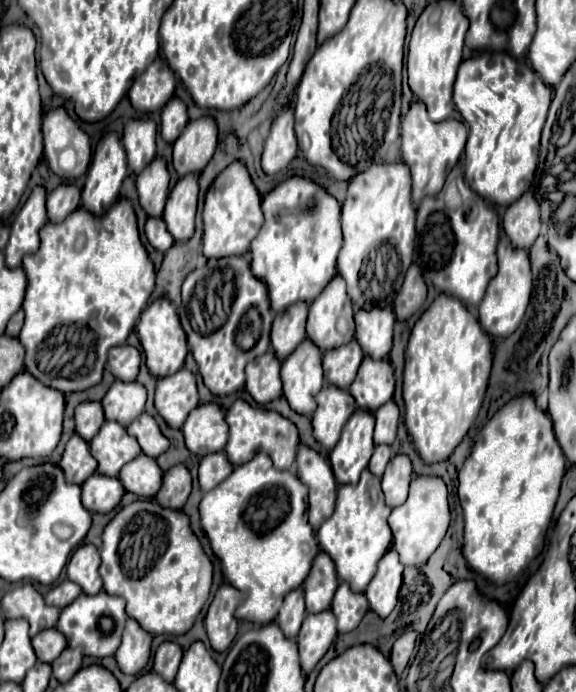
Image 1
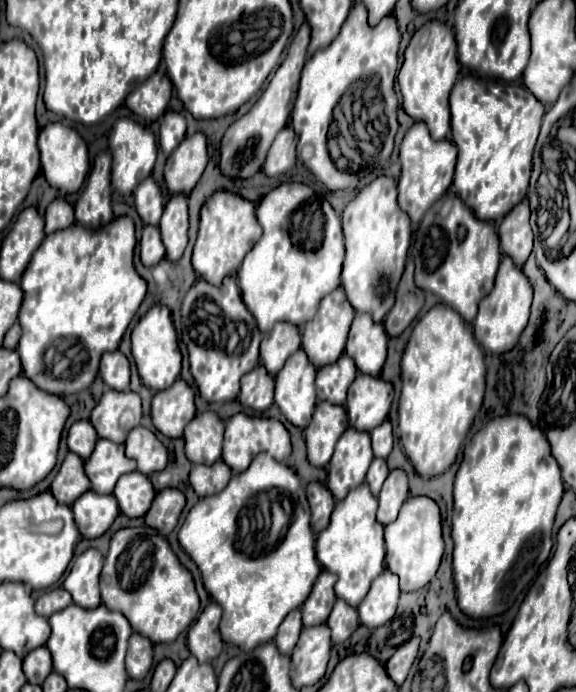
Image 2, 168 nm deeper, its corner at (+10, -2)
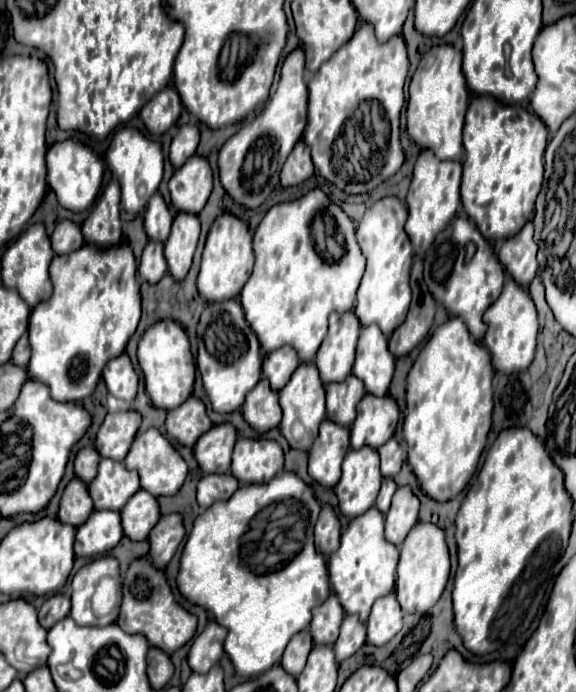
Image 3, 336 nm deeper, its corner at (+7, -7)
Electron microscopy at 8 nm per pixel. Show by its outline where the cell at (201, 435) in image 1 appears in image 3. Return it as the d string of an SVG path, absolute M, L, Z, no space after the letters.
M231 423L213 425L193 447L195 459L203 473L227 473L231 467L237 429Z

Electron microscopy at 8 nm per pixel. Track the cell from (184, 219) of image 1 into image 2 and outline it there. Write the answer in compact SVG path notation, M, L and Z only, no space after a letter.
M172 196L162 212L160 220L162 242L166 246L166 258L178 260L188 244L188 204L186 196Z

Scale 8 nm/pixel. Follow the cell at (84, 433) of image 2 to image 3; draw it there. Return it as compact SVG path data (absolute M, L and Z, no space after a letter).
M85 447L77 453L75 459L75 475L83 481L83 483L91 483L93 477L97 477L97 465L101 461L101 455L95 451L95 447Z

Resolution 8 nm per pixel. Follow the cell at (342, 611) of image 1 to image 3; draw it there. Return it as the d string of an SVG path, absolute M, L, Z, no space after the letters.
M345 615L343 625L341 625L341 635L335 643L335 655L337 661L345 661L351 655L355 655L363 645L365 645L365 637L367 637L367 627L353 615Z

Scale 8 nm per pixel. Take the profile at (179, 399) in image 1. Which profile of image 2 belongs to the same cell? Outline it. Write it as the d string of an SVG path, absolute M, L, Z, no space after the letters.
M182 378L152 398L152 422L168 438L182 436L184 426L194 418L194 410L194 392Z

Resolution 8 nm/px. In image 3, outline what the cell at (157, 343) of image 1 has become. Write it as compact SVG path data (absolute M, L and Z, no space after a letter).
M159 321L159 323L151 325L139 341L137 357L139 357L141 371L145 375L147 393L157 409L165 409L165 411L177 409L191 397L197 367L195 367L195 359L191 353L189 337L179 323Z

